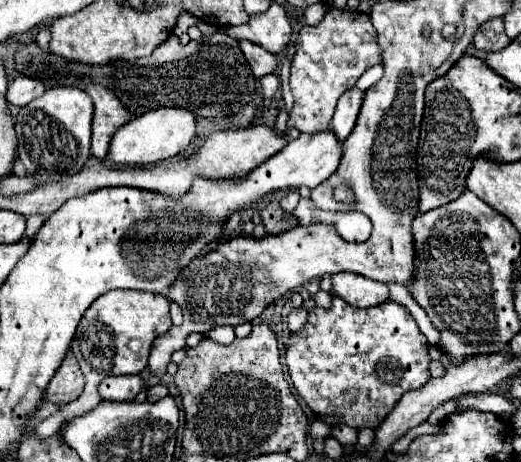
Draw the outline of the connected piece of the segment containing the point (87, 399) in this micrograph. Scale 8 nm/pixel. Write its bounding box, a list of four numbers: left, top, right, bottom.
[33,291,169,439]

